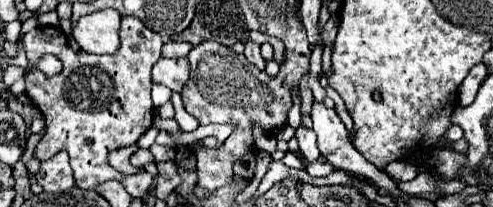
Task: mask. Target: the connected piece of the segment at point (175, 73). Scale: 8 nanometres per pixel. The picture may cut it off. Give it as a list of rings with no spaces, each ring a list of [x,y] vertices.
[[[159,58],[151,70],[151,80],[155,84],[163,84],[175,92],[181,92],[189,80],[187,58]]]

